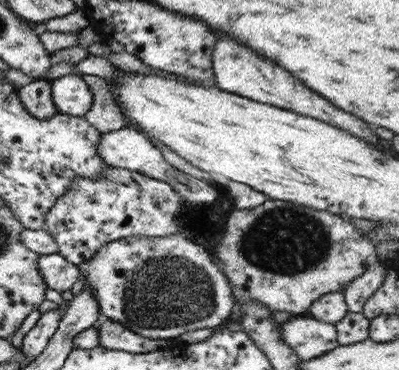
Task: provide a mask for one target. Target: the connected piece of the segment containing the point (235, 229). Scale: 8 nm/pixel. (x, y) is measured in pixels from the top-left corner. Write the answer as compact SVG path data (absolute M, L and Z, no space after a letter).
M267 198L262 201L262 204L251 209L234 208L227 218L223 236L219 240L214 255L224 264L222 273L224 273L228 283L231 284L231 294L235 304L239 305L243 304L244 301L255 300L269 312L282 311L295 313L299 316L299 314L304 314L304 311L310 307L311 302L316 301L320 296L330 292L343 292L352 283L352 280L359 278L364 271L368 271L380 263L379 258L376 256L375 244L366 235L362 235L356 225L356 221L343 216L333 215L324 211L318 212L318 210L310 210L310 208L300 208L300 206L294 204Z

